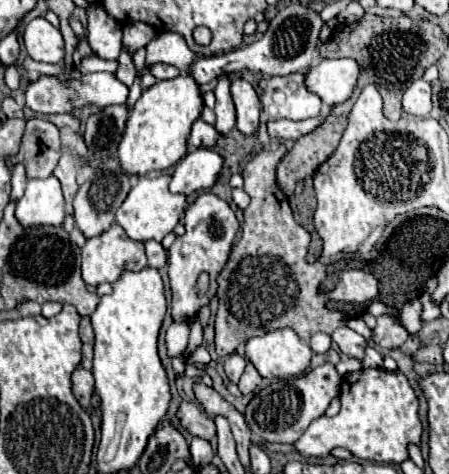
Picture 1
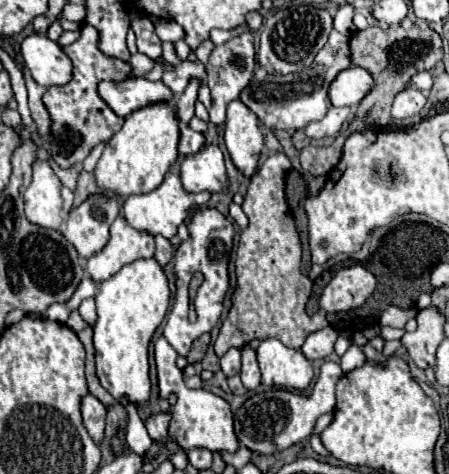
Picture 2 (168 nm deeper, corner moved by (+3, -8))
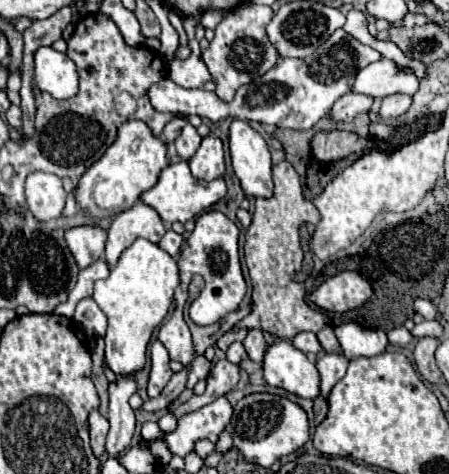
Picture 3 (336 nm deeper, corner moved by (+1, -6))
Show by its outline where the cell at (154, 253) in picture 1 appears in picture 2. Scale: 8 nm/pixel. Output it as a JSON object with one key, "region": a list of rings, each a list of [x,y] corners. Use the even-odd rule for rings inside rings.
{"region":[[[156,236],[156,254],[154,254],[154,258],[158,260],[158,264],[160,264],[160,266],[166,266],[166,264],[172,260],[172,256],[174,256],[172,244],[170,244],[166,238]]]}

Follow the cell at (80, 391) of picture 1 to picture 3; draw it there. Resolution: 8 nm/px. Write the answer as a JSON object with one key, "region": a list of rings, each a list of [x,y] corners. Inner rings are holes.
{"region":[[[94,410],[88,418],[90,422],[90,442],[92,442],[92,452],[96,458],[104,454],[104,444],[106,444],[106,434],[108,434],[108,420]]]}

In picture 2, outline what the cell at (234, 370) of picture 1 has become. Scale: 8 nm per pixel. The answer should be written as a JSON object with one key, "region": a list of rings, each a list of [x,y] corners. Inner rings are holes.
{"region":[[[232,348],[228,350],[222,360],[220,360],[220,366],[222,366],[222,372],[226,374],[226,378],[232,378],[240,372],[240,350]]]}

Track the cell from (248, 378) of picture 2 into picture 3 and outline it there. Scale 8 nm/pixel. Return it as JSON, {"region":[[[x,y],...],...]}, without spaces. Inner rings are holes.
{"region":[[[258,328],[250,330],[250,332],[246,334],[246,338],[244,338],[244,348],[246,348],[248,356],[250,356],[254,362],[262,362],[264,352],[266,352],[266,348],[268,348],[268,344],[266,344],[266,340],[264,340],[264,332],[258,330]]]}

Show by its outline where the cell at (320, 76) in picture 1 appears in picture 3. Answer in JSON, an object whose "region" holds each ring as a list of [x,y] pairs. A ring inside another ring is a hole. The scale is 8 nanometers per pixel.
{"region":[[[382,56],[378,62],[358,72],[352,90],[374,98],[384,98],[396,92],[414,96],[418,90],[418,84],[420,80],[416,78],[414,72],[404,72],[398,68],[396,62]]]}

